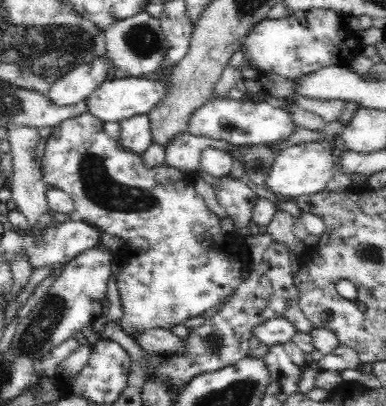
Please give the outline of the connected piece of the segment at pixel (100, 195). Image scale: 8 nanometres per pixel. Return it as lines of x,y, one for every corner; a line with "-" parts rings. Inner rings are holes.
89,113
68,118
54,127
47,137
41,164
44,183
47,187
60,188
72,198
76,205
74,212
80,220
118,236
118,240
124,240
124,259
120,263
122,270
117,276
122,316
117,322
120,329
137,343
137,337
142,332
172,332
173,327
203,315
208,308
219,307
242,284
242,276
250,272
252,264
246,243
240,242
236,232
222,232
222,220
210,211
210,204
206,204
206,200
196,193
194,180
186,180
189,174
190,179
194,179
202,172
216,179
228,176
232,157
226,151
208,147
201,152
198,170
188,174
165,162
149,166
140,154
134,154
120,144
121,132
119,123
106,123

